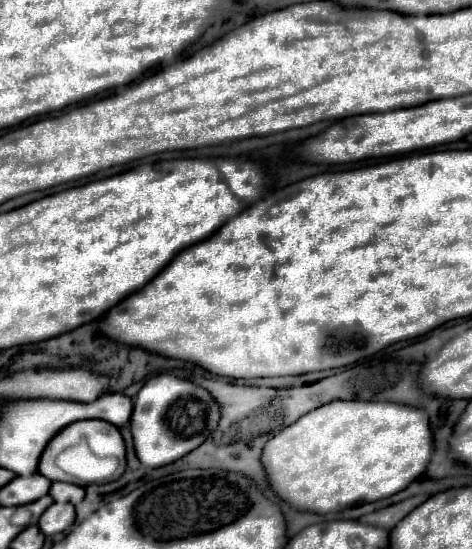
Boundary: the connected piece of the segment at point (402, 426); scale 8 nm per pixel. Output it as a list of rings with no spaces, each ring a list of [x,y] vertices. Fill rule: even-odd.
[[[330,401],[310,413],[306,413],[304,417],[300,417],[294,425],[290,425],[288,429],[280,431],[280,435],[272,437],[272,441],[268,441],[268,445],[264,447],[264,467],[268,473],[268,481],[272,485],[272,489],[286,499],[292,507],[302,509],[302,511],[316,511],[316,513],[332,513],[332,511],[340,511],[344,507],[352,507],[362,503],[372,503],[378,499],[386,499],[392,497],[394,493],[406,489],[412,481],[416,481],[428,467],[430,459],[434,453],[434,435],[432,435],[432,427],[430,427],[430,419],[428,413],[422,407],[412,407],[412,405],[402,405],[402,403],[390,403],[390,401]]]

